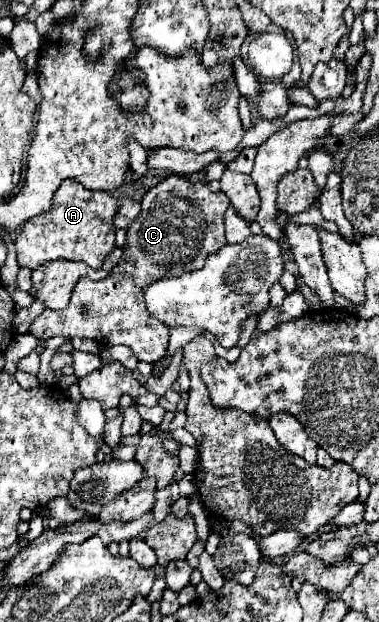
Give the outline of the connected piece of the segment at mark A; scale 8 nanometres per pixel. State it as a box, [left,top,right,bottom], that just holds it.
[16,179,116,269]

